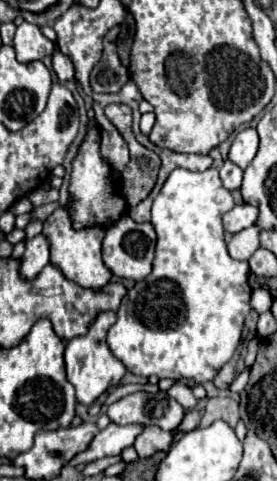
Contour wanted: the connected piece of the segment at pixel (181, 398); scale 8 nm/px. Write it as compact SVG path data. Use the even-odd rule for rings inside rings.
M174 385L168 391L167 395L169 397L177 400L186 410L192 410L197 405L198 400L192 393L192 390L183 385Z

